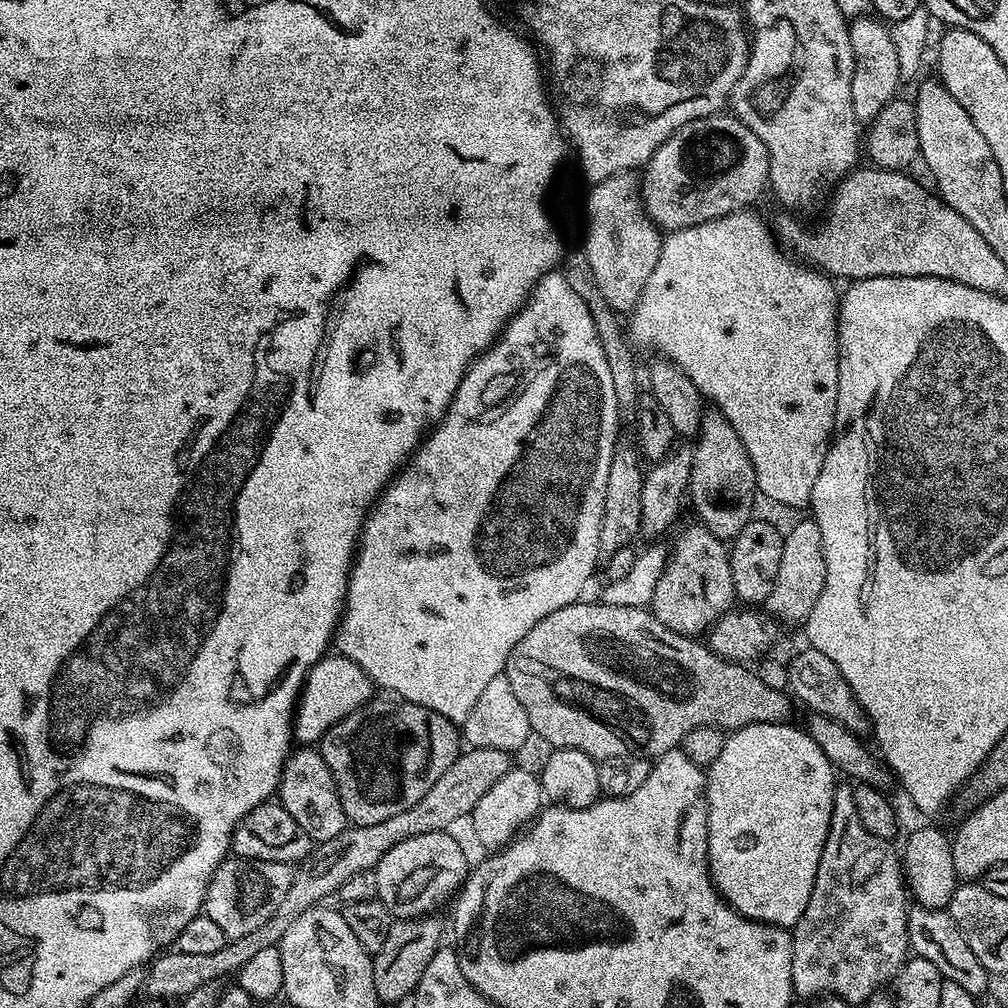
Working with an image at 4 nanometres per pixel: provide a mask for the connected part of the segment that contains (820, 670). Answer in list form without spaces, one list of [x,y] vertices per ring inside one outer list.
[[[808,646],[805,649],[805,652],[798,653],[793,660],[787,661],[787,691],[799,703],[801,700],[808,707],[809,713],[822,714],[838,722],[846,731],[854,732],[861,738],[867,737],[871,733],[872,723],[864,713],[863,706],[856,700],[852,685],[846,682],[846,678],[842,678],[842,670],[838,670],[838,666],[834,666],[834,662],[830,662],[830,658],[826,658],[826,654],[822,654],[817,648]]]

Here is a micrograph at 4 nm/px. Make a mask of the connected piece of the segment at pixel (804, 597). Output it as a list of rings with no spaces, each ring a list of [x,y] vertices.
[[[802,518],[794,530],[783,537],[782,558],[766,608],[777,621],[785,620],[788,624],[796,624],[799,620],[800,623],[807,621],[822,594],[822,586],[826,586],[826,558],[822,550],[822,534],[811,518]]]

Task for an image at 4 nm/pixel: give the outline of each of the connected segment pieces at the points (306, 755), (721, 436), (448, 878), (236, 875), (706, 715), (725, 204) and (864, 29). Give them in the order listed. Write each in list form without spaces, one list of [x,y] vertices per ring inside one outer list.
[[[300,746],[289,755],[284,764],[284,773],[280,775],[278,802],[294,817],[294,822],[306,830],[306,834],[314,842],[338,838],[342,830],[349,827],[350,821],[345,814],[332,777],[330,766],[322,758],[322,754],[312,746]]]
[[[715,410],[705,411],[700,417],[700,430],[694,437],[692,448],[692,465],[690,466],[690,482],[688,483],[688,496],[690,508],[696,511],[695,519],[704,525],[710,534],[725,542],[732,542],[742,532],[742,528],[753,520],[751,506],[754,494],[758,491],[754,466],[750,462],[750,454],[746,454],[746,446],[742,446],[742,438],[730,426],[730,422],[721,412]]]
[[[445,830],[406,838],[406,842],[398,842],[398,846],[378,862],[374,869],[378,878],[378,898],[391,910],[393,917],[415,920],[433,915],[437,911],[435,908],[442,907],[448,899],[451,901],[464,887],[470,863],[463,846],[452,834]]]
[[[226,858],[210,878],[204,895],[203,915],[211,918],[229,940],[242,938],[242,934],[250,934],[274,918],[274,910],[282,906],[295,873],[293,865],[282,862]]]
[[[603,602],[584,603],[567,604],[562,606],[562,610],[554,610],[554,614],[546,614],[546,618],[542,618],[542,622],[538,622],[538,626],[534,626],[534,630],[530,630],[530,634],[526,634],[526,638],[522,638],[522,642],[518,642],[518,646],[514,646],[506,665],[506,674],[520,674],[520,672],[524,674],[526,668],[536,670],[536,672],[528,672],[528,674],[538,676],[550,688],[550,692],[552,692],[552,684],[554,684],[558,696],[562,698],[562,702],[566,706],[570,706],[578,714],[584,714],[594,724],[604,726],[622,742],[622,746],[624,746],[622,760],[655,758],[679,749],[680,743],[686,738],[686,734],[690,734],[690,730],[698,730],[698,726],[714,726],[725,730],[735,730],[751,724],[782,724],[789,719],[788,715],[792,712],[794,700],[787,691],[779,692],[772,689],[771,686],[765,686],[762,683],[762,678],[758,678],[751,667],[724,660],[699,639],[683,636],[666,626],[662,626],[662,622],[658,622],[658,618],[652,615],[647,607],[631,608],[630,606],[610,605]]]
[[[717,114],[682,126],[648,160],[642,172],[644,209],[665,233],[680,232],[731,212],[745,211],[769,187],[768,151],[738,117]]]
[[[857,15],[856,21],[848,24],[848,37],[854,58],[854,70],[850,82],[850,98],[854,102],[857,121],[870,122],[889,102],[897,99],[896,92],[902,87],[898,70],[897,51],[894,50],[889,25],[883,19],[871,15]]]

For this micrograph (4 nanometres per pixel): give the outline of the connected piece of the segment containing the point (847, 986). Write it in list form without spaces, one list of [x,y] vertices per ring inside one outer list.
[[[837,787],[832,803],[830,814],[830,830],[826,834],[826,846],[822,846],[822,858],[818,862],[818,878],[814,878],[814,890],[810,894],[810,902],[806,902],[806,910],[802,910],[802,918],[798,918],[796,925],[790,930],[792,933],[792,991],[797,997],[812,996],[837,996],[842,998],[849,1006],[863,1006],[870,997],[881,991],[883,984],[891,985],[900,973],[900,967],[910,955],[908,947],[908,910],[910,907],[910,896],[906,891],[904,869],[901,857],[892,849],[893,845],[882,837],[875,837],[870,834],[862,821],[858,818],[858,809],[854,804],[854,792],[851,787]]]

